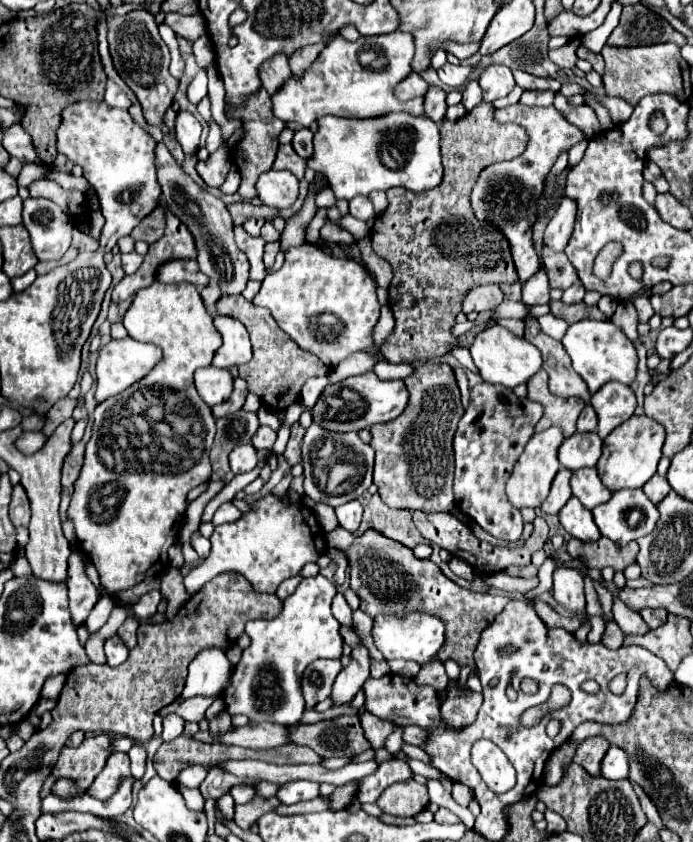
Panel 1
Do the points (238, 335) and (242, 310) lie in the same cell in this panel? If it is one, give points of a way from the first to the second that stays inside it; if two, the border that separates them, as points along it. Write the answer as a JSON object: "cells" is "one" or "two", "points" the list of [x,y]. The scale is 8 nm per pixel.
{"cells":"two","points":[[217,315],[229,316],[240,320],[249,332],[253,356],[249,362],[238,367]]}

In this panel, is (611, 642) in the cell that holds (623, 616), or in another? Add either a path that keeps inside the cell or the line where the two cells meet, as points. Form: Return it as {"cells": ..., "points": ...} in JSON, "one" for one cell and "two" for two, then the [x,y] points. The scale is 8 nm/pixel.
{"cells":"two","points":[[612,620],[620,627],[620,630],[622,630],[625,636]]}

